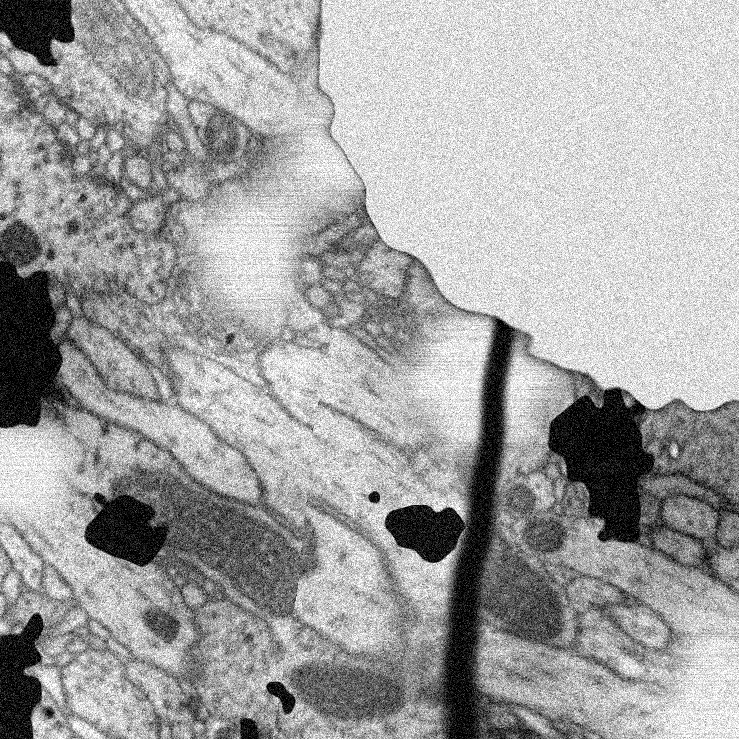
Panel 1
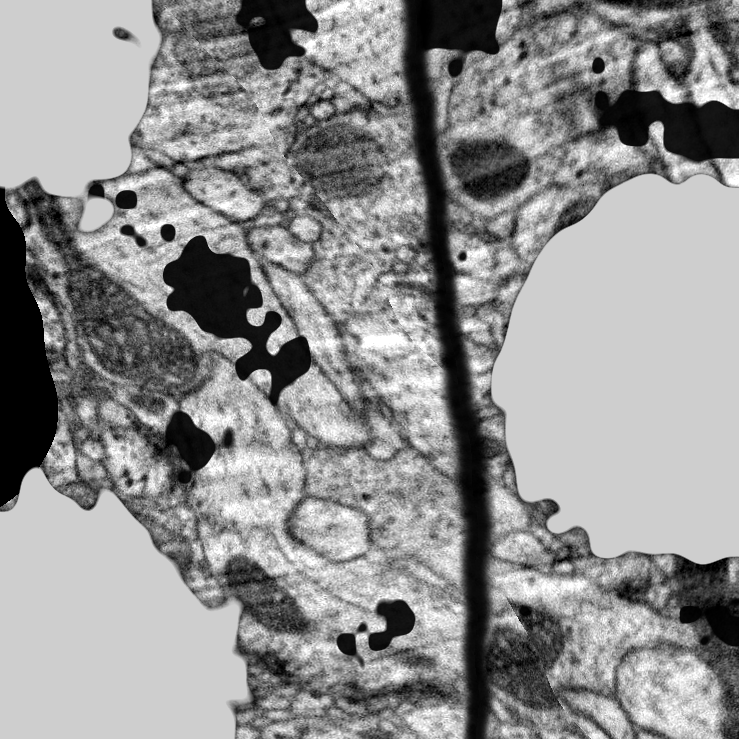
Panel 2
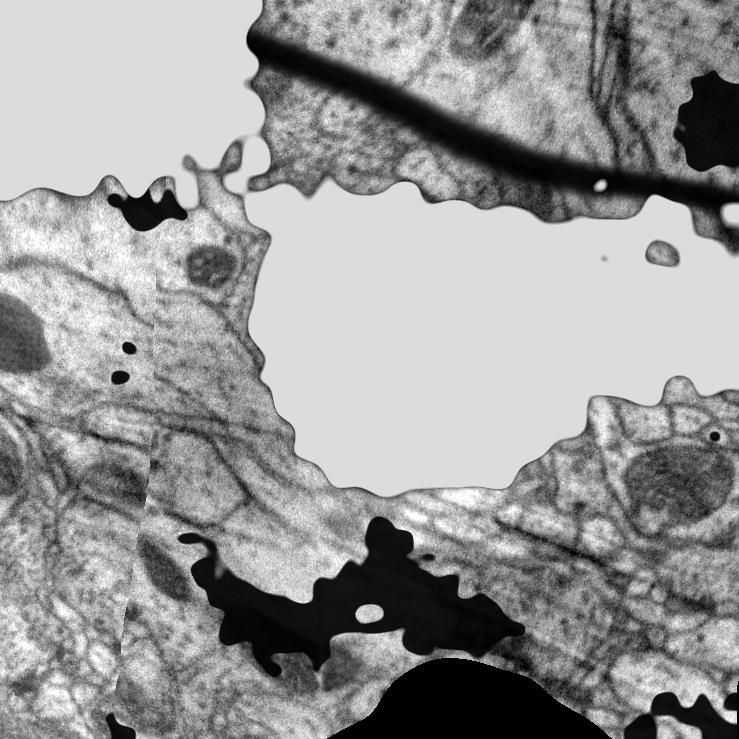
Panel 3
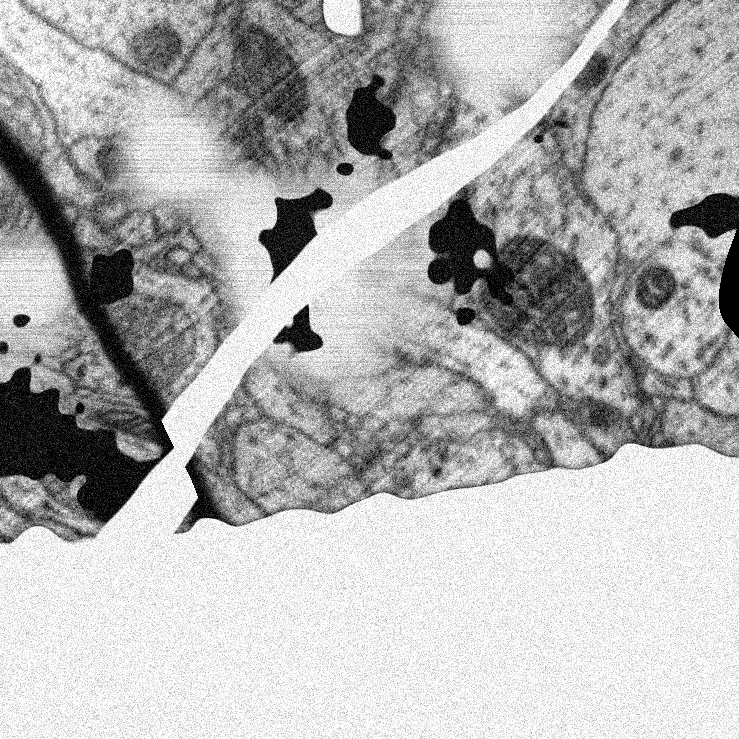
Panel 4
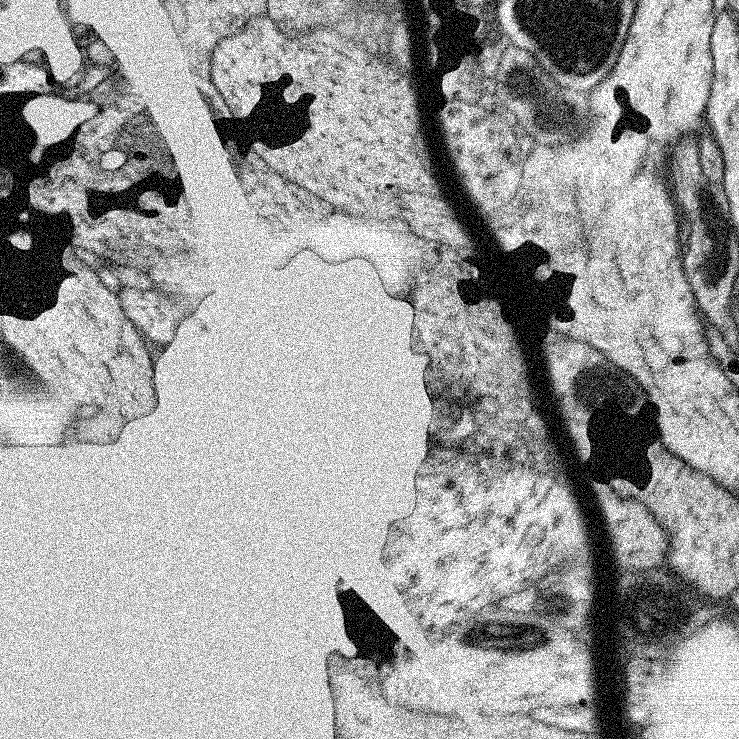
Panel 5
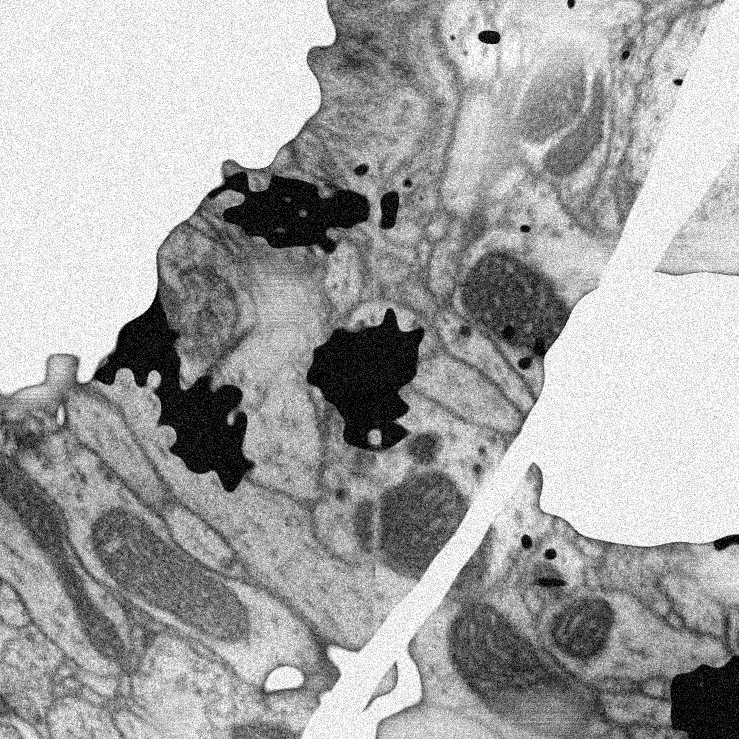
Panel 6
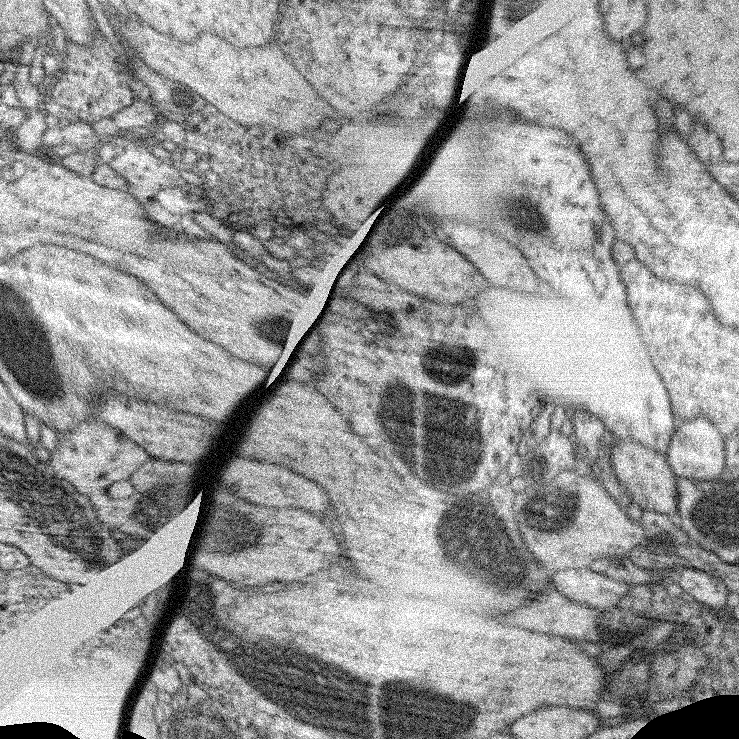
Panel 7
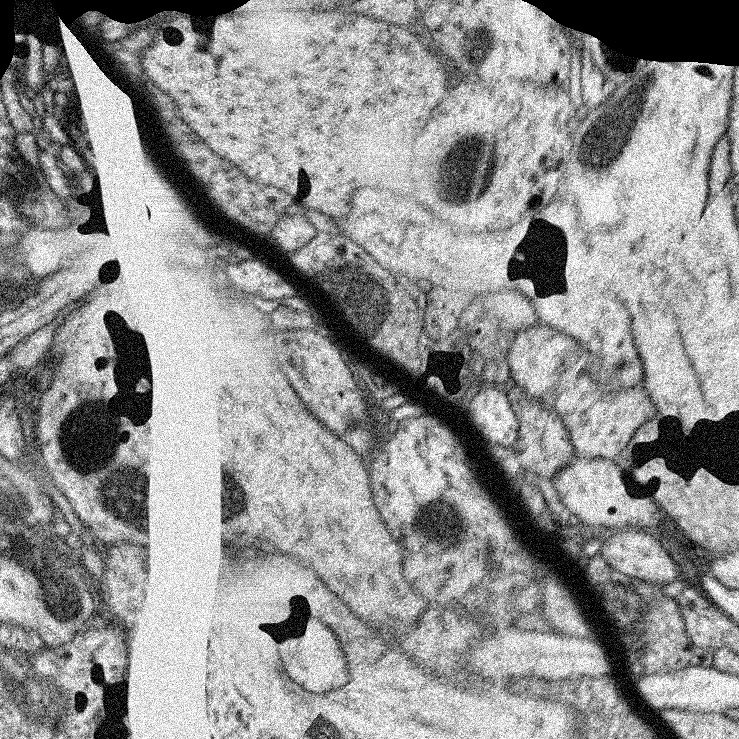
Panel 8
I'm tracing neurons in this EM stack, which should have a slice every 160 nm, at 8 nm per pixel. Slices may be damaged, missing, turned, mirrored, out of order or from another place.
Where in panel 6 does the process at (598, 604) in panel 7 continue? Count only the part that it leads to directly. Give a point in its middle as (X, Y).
(630, 710)

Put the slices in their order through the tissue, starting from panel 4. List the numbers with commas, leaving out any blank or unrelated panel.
4, 1, 6, 7, 3, 8, 5, 2

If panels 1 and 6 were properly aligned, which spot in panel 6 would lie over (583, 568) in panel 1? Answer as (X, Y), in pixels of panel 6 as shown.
(637, 667)

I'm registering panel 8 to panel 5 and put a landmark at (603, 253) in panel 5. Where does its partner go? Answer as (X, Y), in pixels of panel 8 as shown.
(622, 244)

